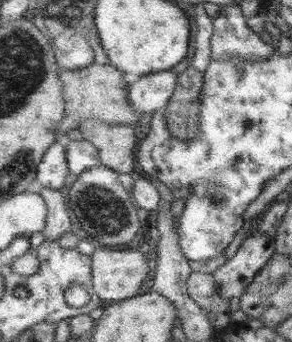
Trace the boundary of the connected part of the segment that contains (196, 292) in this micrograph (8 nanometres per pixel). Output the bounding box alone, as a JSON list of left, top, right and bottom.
[188,272,229,313]

